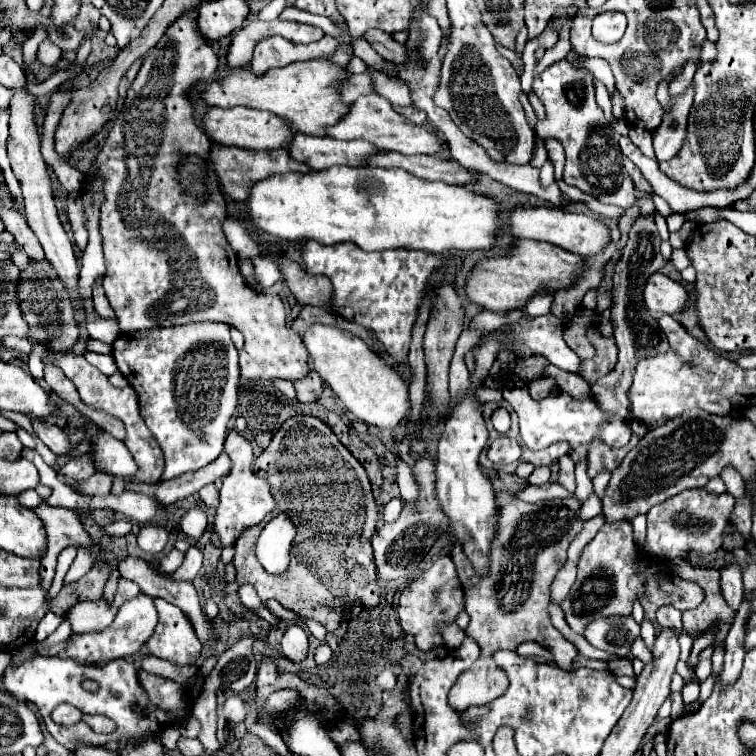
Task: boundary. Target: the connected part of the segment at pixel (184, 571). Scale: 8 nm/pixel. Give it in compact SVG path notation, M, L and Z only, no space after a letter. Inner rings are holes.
M191 547L185 553L185 559L183 559L181 567L177 571L173 571L169 575L169 579L177 581L177 583L193 583L193 579L197 577L197 573L201 569L201 563L203 563L203 553L197 547Z

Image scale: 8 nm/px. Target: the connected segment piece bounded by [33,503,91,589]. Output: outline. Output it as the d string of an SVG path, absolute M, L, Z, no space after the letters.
M41 503L33 511L41 519L47 533L47 543L49 543L47 555L41 561L41 581L43 581L43 587L47 589L51 587L51 581L54 579L57 557L61 549L65 549L67 545L81 547L81 543L85 543L85 539L91 539L91 537L83 531L83 525L77 513L71 509L51 507L47 503Z

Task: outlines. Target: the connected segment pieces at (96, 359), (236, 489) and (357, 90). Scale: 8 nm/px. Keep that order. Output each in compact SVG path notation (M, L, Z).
M87 351L85 353L85 359L95 365L103 375L113 375L117 371L117 365L113 363L113 357L111 355L101 355L101 353L91 353Z
M229 431L227 439L225 439L225 453L229 455L233 467L225 475L221 491L219 491L221 505L215 515L215 527L217 527L217 533L221 535L223 545L233 545L233 541L239 537L241 531L245 531L247 527L253 527L265 519L265 515L275 507L275 501L269 493L269 483L265 479L259 479L251 471L253 451L251 451L251 445L245 437L241 437L237 431Z
M371 69L363 71L361 75L351 75L349 81L345 81L345 85L341 87L341 99L345 103L353 103L353 99L357 99L361 95L371 95L371 93L377 93L375 85L373 85Z

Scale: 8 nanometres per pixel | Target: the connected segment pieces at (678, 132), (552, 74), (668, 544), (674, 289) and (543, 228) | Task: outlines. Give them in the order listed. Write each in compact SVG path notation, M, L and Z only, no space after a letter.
M689 87L681 97L671 97L671 101L671 113L665 113L661 127L653 133L657 161L669 161L681 149L681 143L687 135L687 115L693 103L693 87Z
M565 59L547 67L535 81L533 93L545 105L545 121L535 125L535 131L541 139L557 139L565 149L565 169L563 181L581 189L583 193L601 195L613 193L621 185L625 177L623 169L623 153L613 137L613 129L609 127L601 107L595 101L593 79L583 71L573 69L573 65Z
M685 489L677 497L669 497L665 503L649 509L647 513L647 539L643 549L663 561L671 561L675 557L679 559L703 559L707 555L713 555L721 547L721 535L723 529L729 523L729 515L733 511L735 497L729 493L715 495L701 489Z
M663 273L649 277L649 283L645 285L645 305L649 307L649 311L675 315L685 311L687 303L689 293L679 281L673 281Z
M517 207L509 217L509 227L515 237L547 241L547 243L553 243L565 251L571 251L571 253L577 253L583 257L599 255L611 243L609 227L601 217L571 213L571 211L557 209L557 207L531 207L531 209Z

